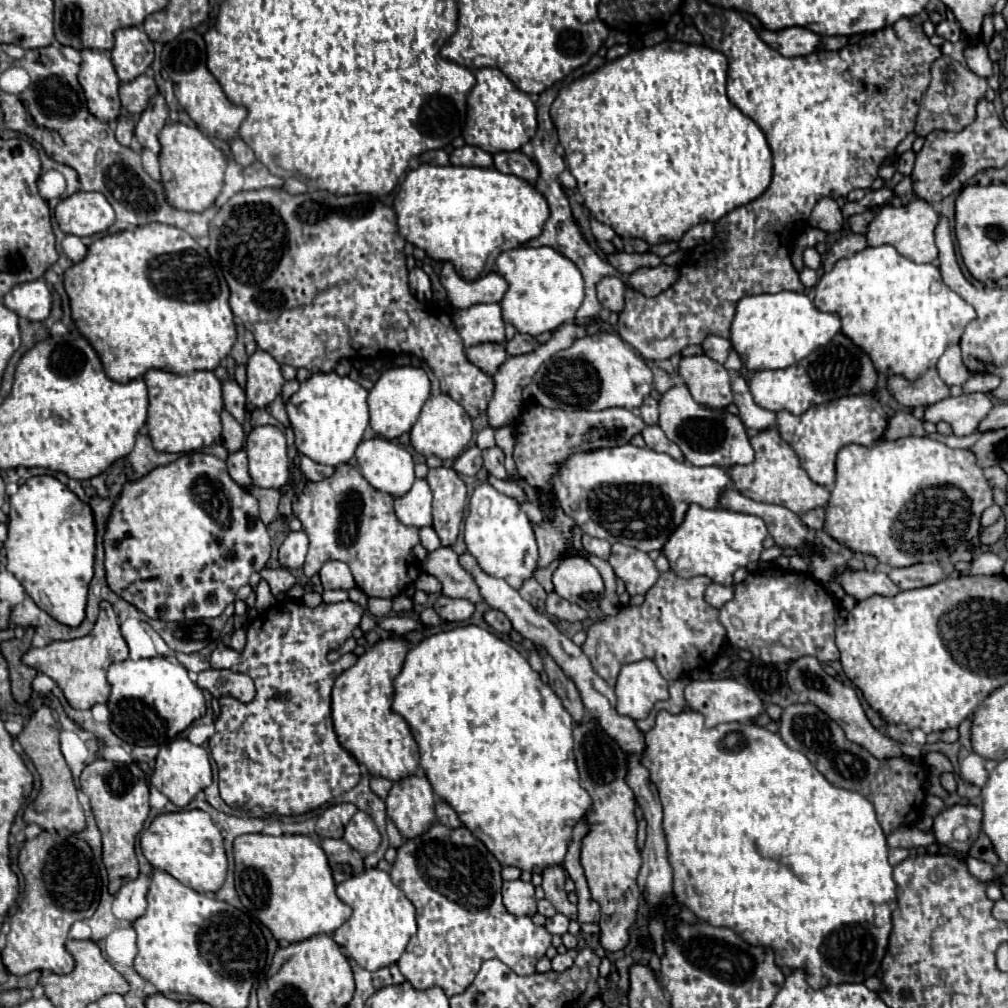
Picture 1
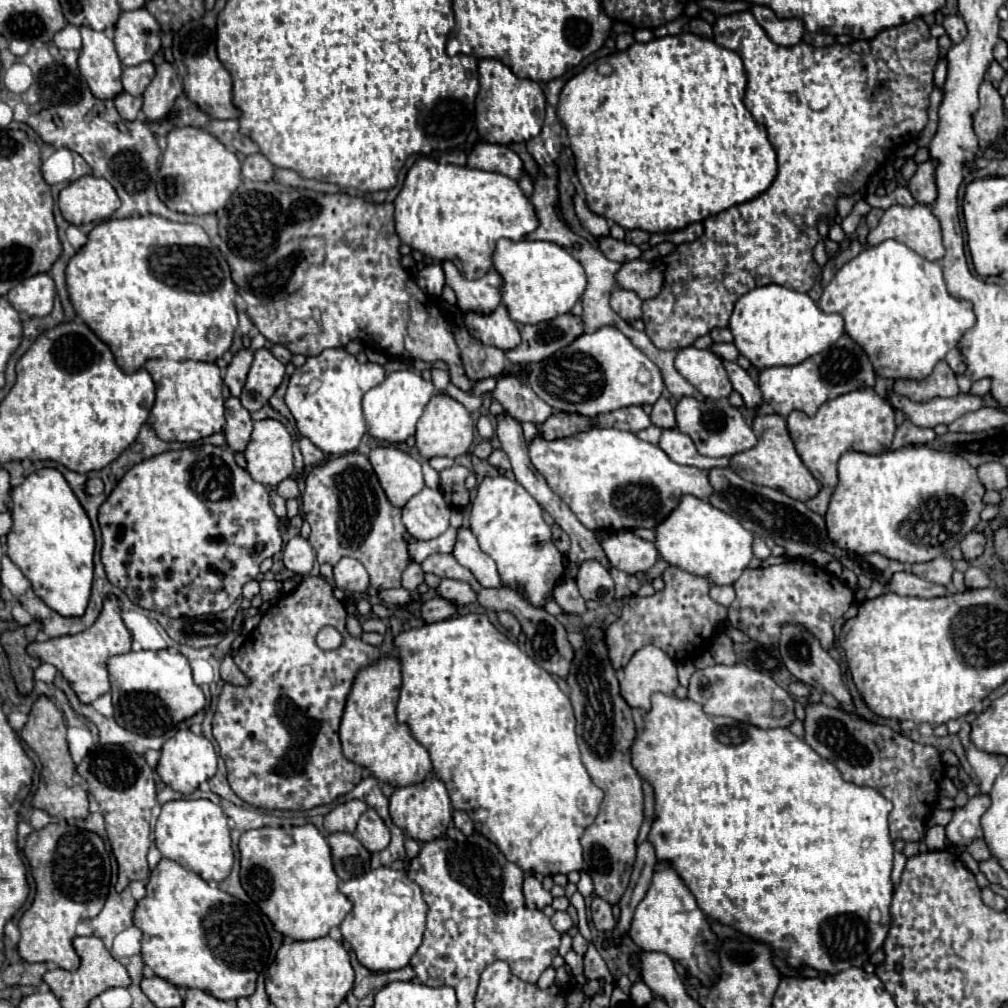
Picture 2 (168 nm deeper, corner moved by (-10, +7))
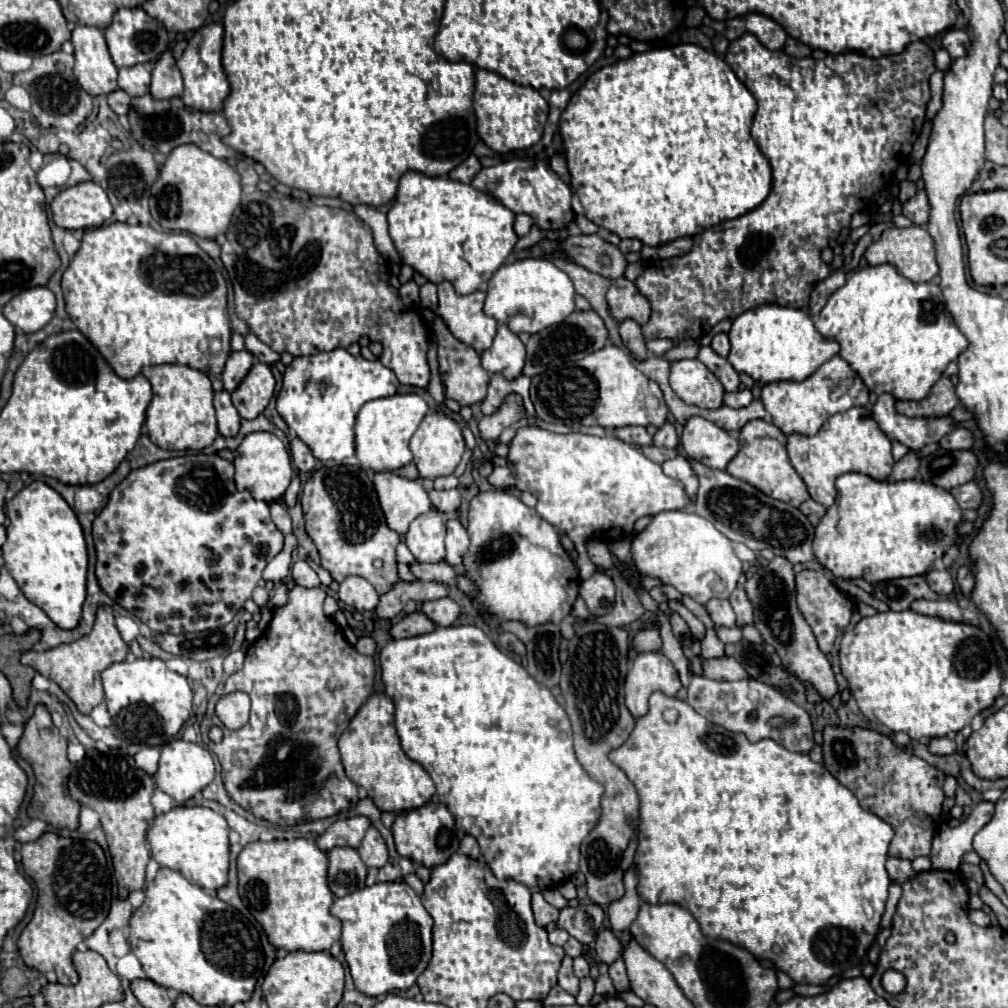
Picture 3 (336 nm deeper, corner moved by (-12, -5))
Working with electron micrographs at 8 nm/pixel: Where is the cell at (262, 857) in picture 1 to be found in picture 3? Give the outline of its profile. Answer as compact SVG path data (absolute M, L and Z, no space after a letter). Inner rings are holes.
M313 840L251 842L237 858L237 872L239 896L275 948L321 952L341 938L341 920L331 914L335 896L327 886L327 854Z

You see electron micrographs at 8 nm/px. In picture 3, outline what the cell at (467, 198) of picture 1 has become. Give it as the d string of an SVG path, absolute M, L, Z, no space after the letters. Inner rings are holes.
M405 172L401 176L397 202L387 212L387 222L389 236L403 262L419 274L423 274L433 284L449 280L455 286L457 294L471 294L479 288L481 282L487 282L493 276L493 272L507 260L507 256L519 240L513 228L515 214L501 202L497 202L493 196L475 190L469 184L441 176L425 176L421 172Z

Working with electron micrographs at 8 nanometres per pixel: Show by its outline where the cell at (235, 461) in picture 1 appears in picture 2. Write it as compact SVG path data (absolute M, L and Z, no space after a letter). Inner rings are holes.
M231 396L229 400L225 400L225 438L227 438L227 446L233 452L243 452L249 436L251 436L251 428L253 428L253 420L249 416L249 412L241 406L239 398Z

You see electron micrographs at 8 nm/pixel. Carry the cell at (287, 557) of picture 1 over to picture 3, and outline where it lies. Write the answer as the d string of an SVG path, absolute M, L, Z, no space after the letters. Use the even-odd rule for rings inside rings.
M297 560L297 562L293 564L291 576L293 576L295 584L299 584L299 586L303 586L303 588L315 588L315 586L321 584L317 572L315 572L305 560Z

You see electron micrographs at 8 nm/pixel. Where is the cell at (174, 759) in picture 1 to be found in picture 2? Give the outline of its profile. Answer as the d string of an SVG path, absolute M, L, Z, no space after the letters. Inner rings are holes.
M177 730L173 738L169 738L161 748L161 758L155 768L159 778L171 786L175 792L189 796L199 788L201 782L209 780L217 772L217 754L213 744L205 736L197 736L191 730Z

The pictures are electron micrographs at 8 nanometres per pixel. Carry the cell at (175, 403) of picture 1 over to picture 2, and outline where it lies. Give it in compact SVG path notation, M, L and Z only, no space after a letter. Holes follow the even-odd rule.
M147 360L145 370L151 374L157 396L151 410L151 426L161 440L195 442L223 430L225 406L221 396L221 372L211 362L175 362L175 360Z

